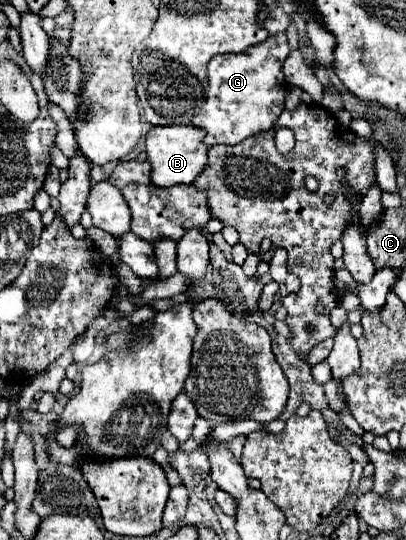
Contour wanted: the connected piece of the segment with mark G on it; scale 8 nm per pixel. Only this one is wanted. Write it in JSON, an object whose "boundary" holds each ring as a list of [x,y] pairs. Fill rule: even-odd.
{"boundary":[[[285,33],[269,35],[263,43],[253,45],[247,53],[229,53],[213,57],[207,69],[209,85],[203,109],[191,119],[191,125],[207,131],[205,145],[237,145],[247,137],[255,137],[275,127],[277,117],[285,109],[283,99],[287,91],[283,61],[291,53]]]}

